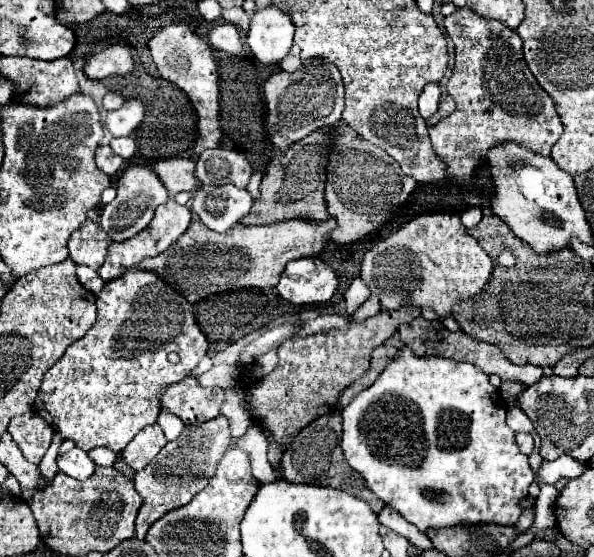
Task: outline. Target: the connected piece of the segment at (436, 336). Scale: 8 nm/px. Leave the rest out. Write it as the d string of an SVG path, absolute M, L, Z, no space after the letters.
M415 318L415 322L403 324L399 326L399 334L401 334L401 342L411 346L413 352L421 354L421 356L443 356L443 358L457 358L457 360L467 360L473 362L475 366L479 366L481 370L485 370L487 374L499 374L501 380L517 380L521 384L535 384L539 378L543 376L543 370L537 366L517 366L513 362L509 362L501 350L497 350L497 346L487 344L487 342L477 342L475 338L469 338L463 332L449 332L439 320L425 320L425 318Z

